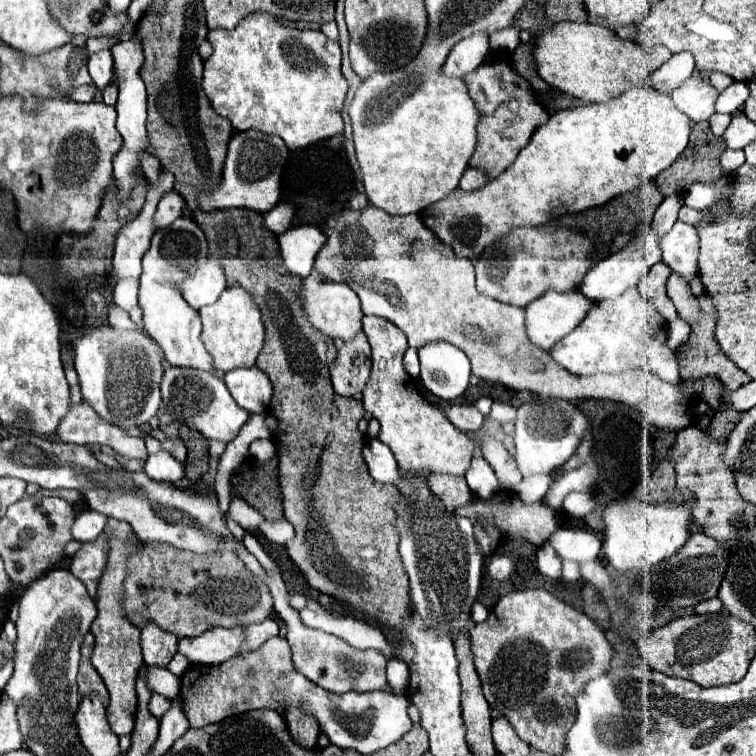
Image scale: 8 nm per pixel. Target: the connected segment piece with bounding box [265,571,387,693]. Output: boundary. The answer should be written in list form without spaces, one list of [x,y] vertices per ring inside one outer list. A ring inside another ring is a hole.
[[[265,571],[265,585],[269,587],[275,599],[275,613],[287,625],[287,641],[289,641],[289,647],[293,653],[293,665],[297,671],[301,671],[315,685],[325,687],[327,691],[333,691],[333,693],[347,693],[347,691],[367,693],[367,691],[381,691],[387,687],[387,681],[385,681],[387,657],[381,651],[355,649],[335,635],[305,627],[299,619],[299,613],[287,601],[287,587],[279,571]]]

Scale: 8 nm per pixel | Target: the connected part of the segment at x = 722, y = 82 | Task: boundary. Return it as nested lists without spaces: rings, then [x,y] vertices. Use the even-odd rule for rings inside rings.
[[[713,73],[713,75],[711,75],[711,85],[713,85],[715,91],[719,91],[719,93],[723,93],[731,83],[733,83],[733,79],[727,77],[727,75],[723,75],[723,73]]]

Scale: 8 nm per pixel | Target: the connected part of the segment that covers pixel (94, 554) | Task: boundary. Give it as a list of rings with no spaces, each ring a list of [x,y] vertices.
[[[101,533],[91,543],[83,543],[83,547],[73,555],[71,573],[83,581],[83,585],[87,587],[87,593],[93,599],[97,599],[97,587],[107,567],[107,557],[109,557],[109,535],[107,533]]]

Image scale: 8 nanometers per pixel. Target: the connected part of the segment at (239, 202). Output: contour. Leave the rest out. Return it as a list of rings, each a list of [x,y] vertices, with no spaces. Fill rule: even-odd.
[[[243,131],[233,135],[229,141],[229,151],[223,167],[221,185],[209,193],[199,193],[197,203],[203,211],[217,211],[217,209],[251,209],[257,213],[265,213],[279,201],[279,179],[283,165],[287,161],[287,147],[281,137],[267,135],[261,131]]]

